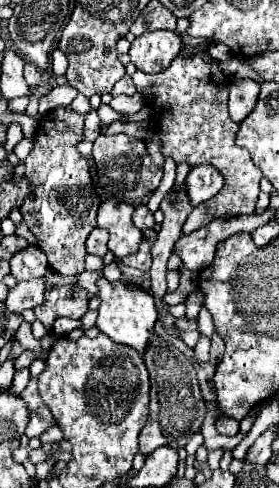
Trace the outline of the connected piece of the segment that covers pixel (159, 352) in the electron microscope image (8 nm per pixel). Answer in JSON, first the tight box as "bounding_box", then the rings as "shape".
{"bounding_box":[138,335,208,457],"shape":[[[154,335],[150,349],[146,349],[144,353],[144,363],[150,373],[152,391],[150,391],[150,417],[148,417],[150,421],[138,435],[138,453],[146,457],[162,445],[182,449],[190,441],[190,437],[200,429],[208,409],[198,387],[196,369],[184,357],[182,351],[172,349],[158,335]]]}

